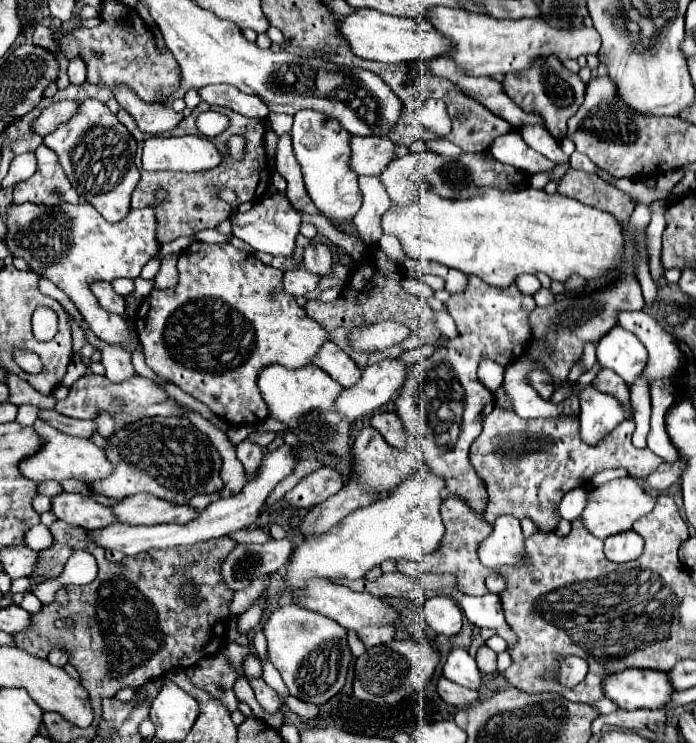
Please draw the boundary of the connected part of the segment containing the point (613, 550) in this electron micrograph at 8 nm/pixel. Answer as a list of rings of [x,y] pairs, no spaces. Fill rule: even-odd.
[[[625,531],[605,539],[605,557],[613,563],[633,561],[643,553],[643,537],[635,531]]]

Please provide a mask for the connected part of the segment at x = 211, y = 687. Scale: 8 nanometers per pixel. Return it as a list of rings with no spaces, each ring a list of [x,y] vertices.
[[[219,653],[205,657],[197,665],[189,667],[185,673],[195,687],[205,689],[215,699],[225,701],[225,705],[229,705],[229,711],[237,709],[237,697],[233,693],[233,683],[237,675],[229,665],[229,661],[225,659],[225,655]]]

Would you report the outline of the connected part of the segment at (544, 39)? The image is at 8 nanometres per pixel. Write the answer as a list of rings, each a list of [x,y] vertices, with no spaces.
[[[435,7],[427,13],[427,19],[433,23],[435,29],[453,39],[451,57],[469,75],[503,77],[507,73],[519,73],[529,69],[533,61],[541,57],[557,57],[563,63],[581,55],[595,55],[601,47],[601,37],[593,27],[581,25],[577,29],[557,29],[545,23],[541,17],[511,21],[493,19],[489,15],[477,15],[463,9]]]

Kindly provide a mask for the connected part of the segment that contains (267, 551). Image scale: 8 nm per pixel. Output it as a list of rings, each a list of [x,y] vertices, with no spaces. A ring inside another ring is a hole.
[[[271,539],[265,545],[237,545],[223,561],[223,581],[229,589],[245,589],[259,575],[269,575],[287,565],[291,557],[289,539]]]

